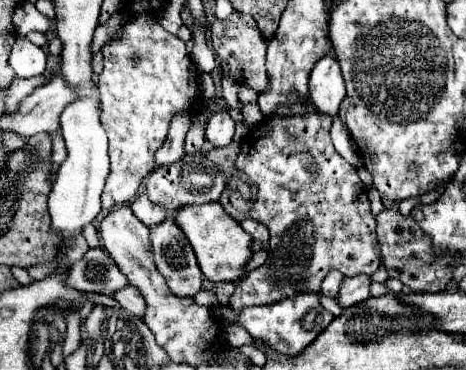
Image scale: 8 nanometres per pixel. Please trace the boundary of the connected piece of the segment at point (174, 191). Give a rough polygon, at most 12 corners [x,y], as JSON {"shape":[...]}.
{"shape":[[202,153],[156,167],[148,199],[176,211],[218,201],[226,175]]}

